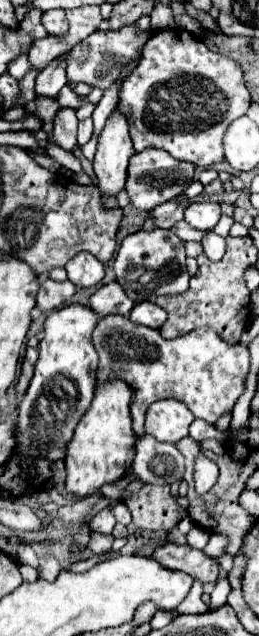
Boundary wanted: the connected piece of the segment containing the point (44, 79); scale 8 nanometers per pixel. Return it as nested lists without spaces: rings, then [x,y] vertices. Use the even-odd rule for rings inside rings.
[[[48,64],[36,78],[36,96],[58,96],[64,84],[64,68],[60,68],[60,64]]]

